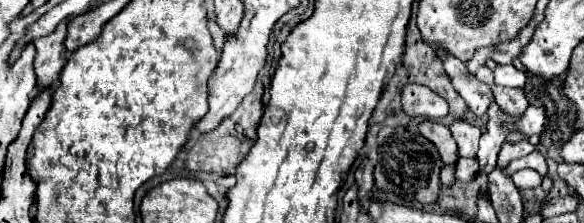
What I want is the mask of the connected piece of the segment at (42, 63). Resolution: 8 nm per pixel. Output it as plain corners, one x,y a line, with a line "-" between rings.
73,16
63,20
55,32
37,38
33,44
37,48
35,56
35,74
39,88
49,88
57,82
65,62
67,62
67,48
63,46
63,40
67,38
67,24

